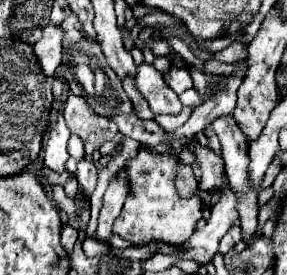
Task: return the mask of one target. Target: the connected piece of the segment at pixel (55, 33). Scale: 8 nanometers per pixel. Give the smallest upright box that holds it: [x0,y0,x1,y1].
[34,23,64,77]

